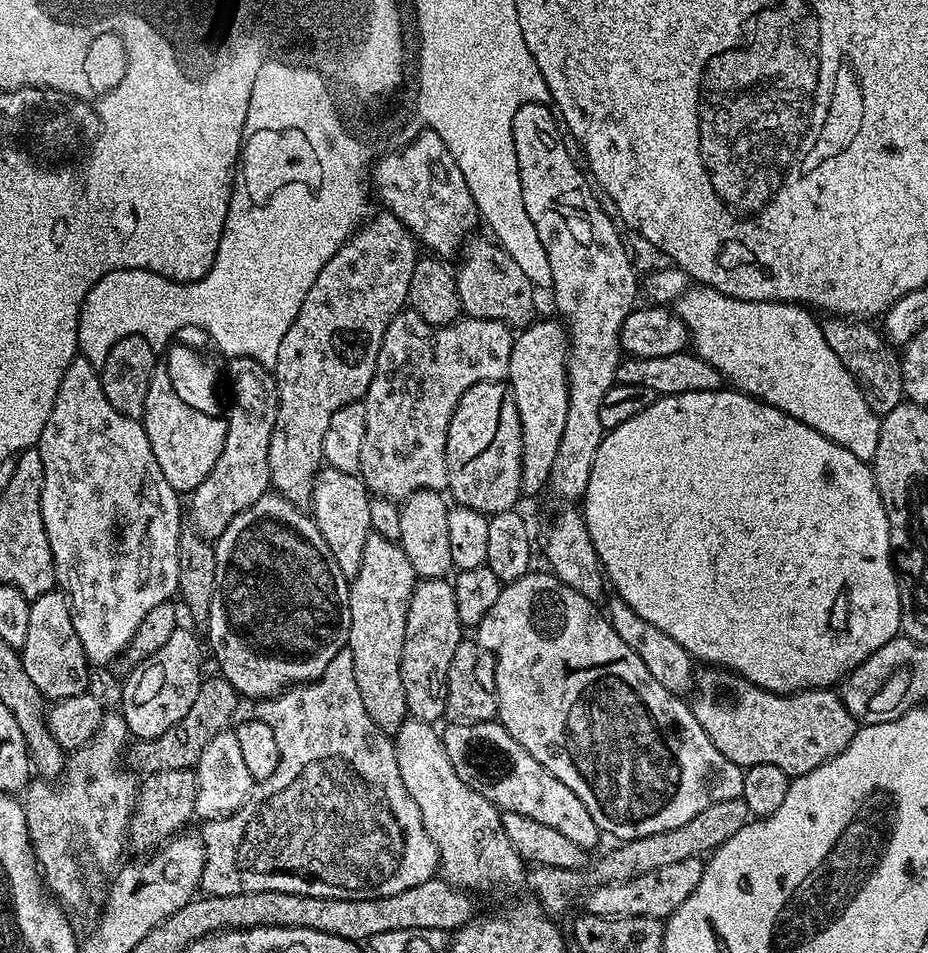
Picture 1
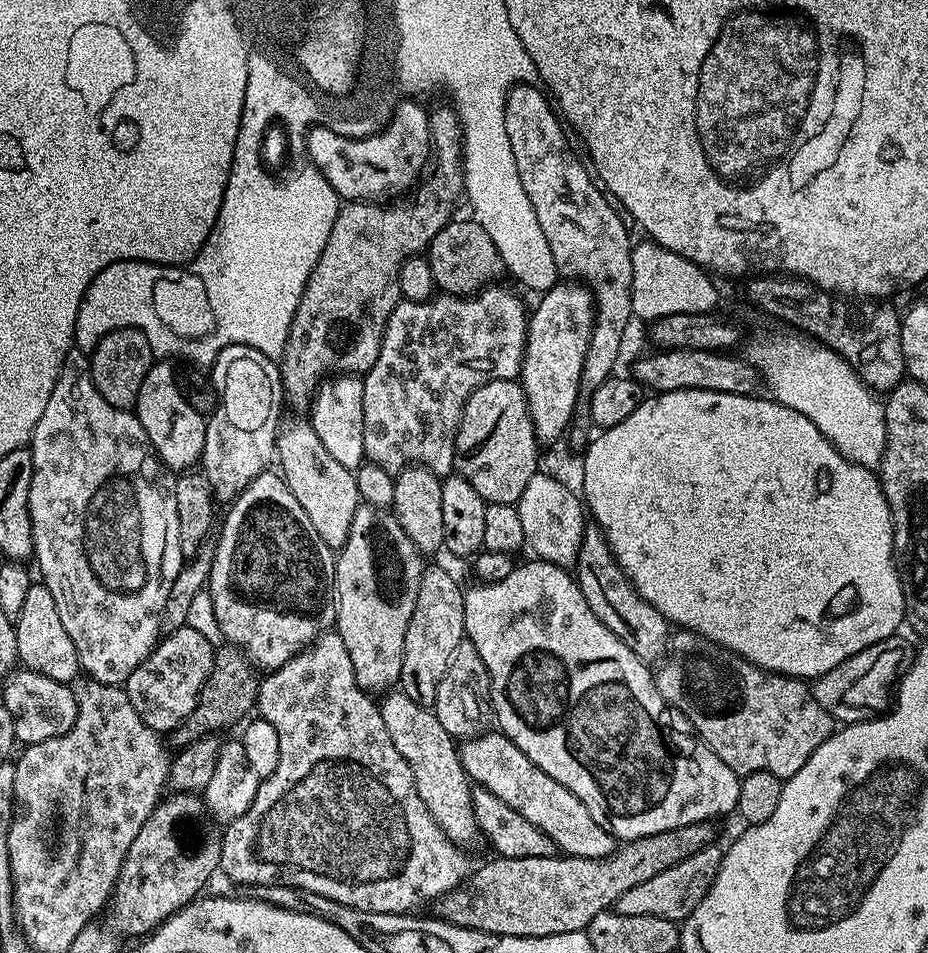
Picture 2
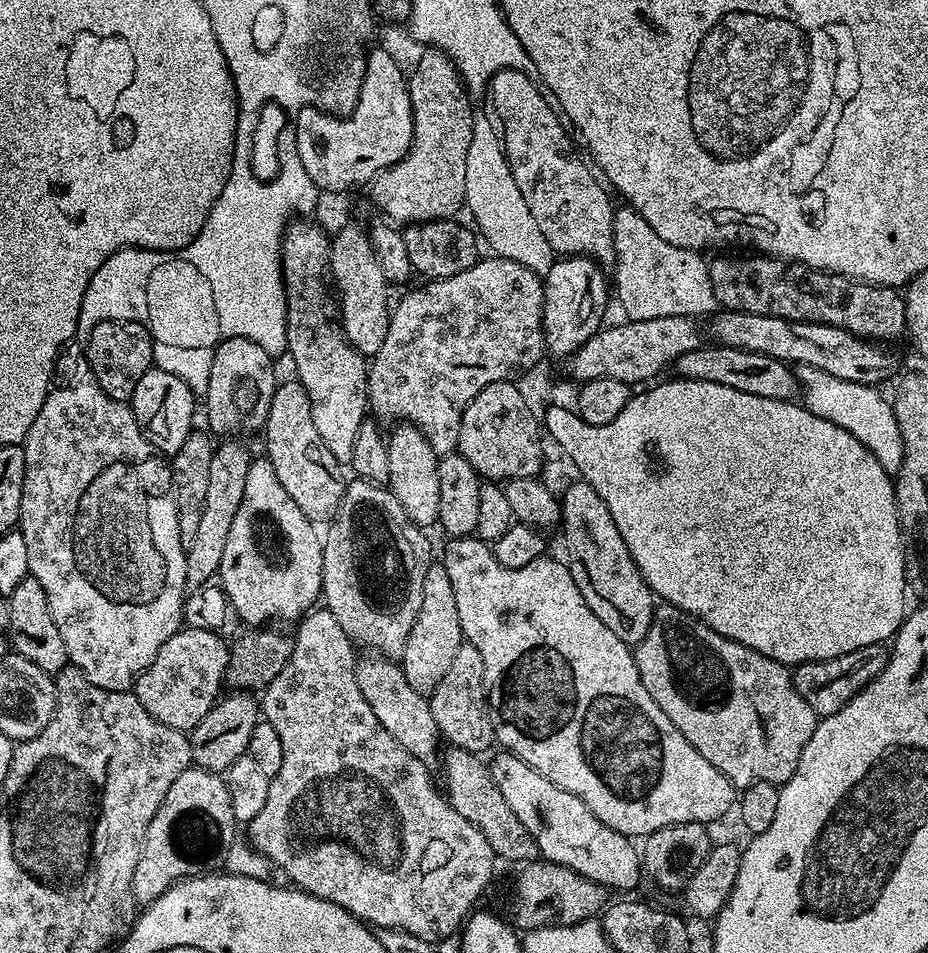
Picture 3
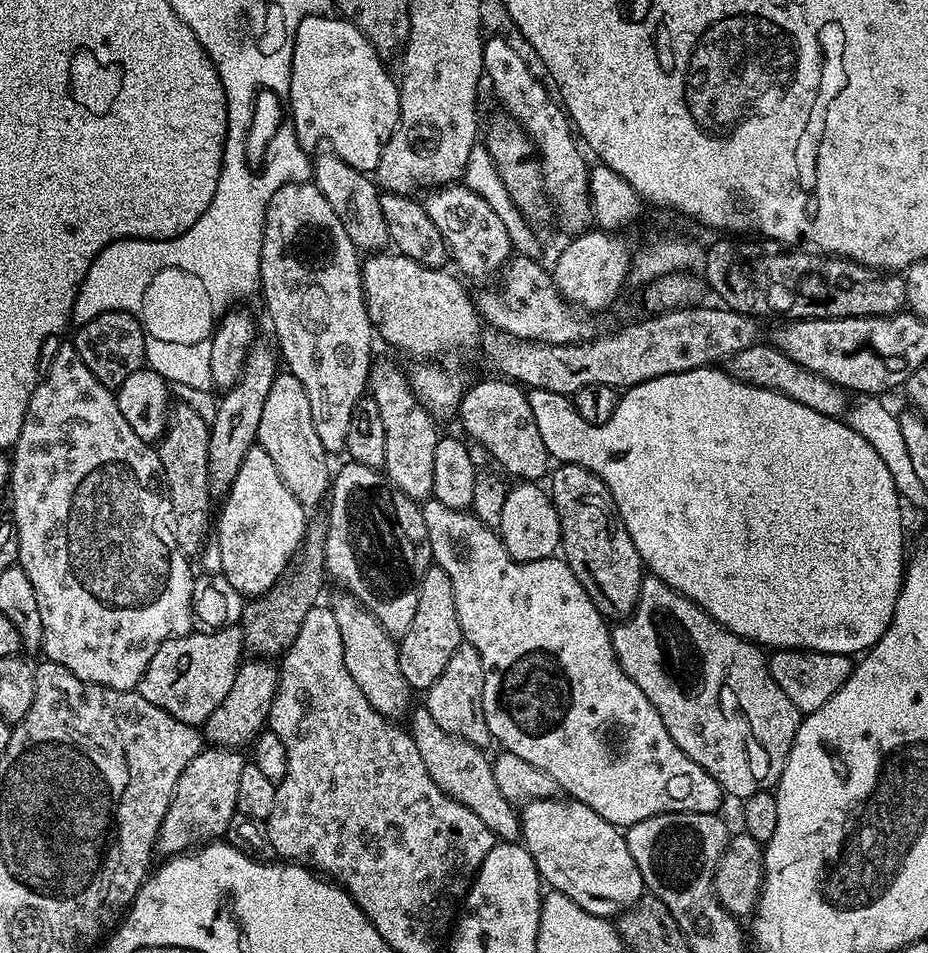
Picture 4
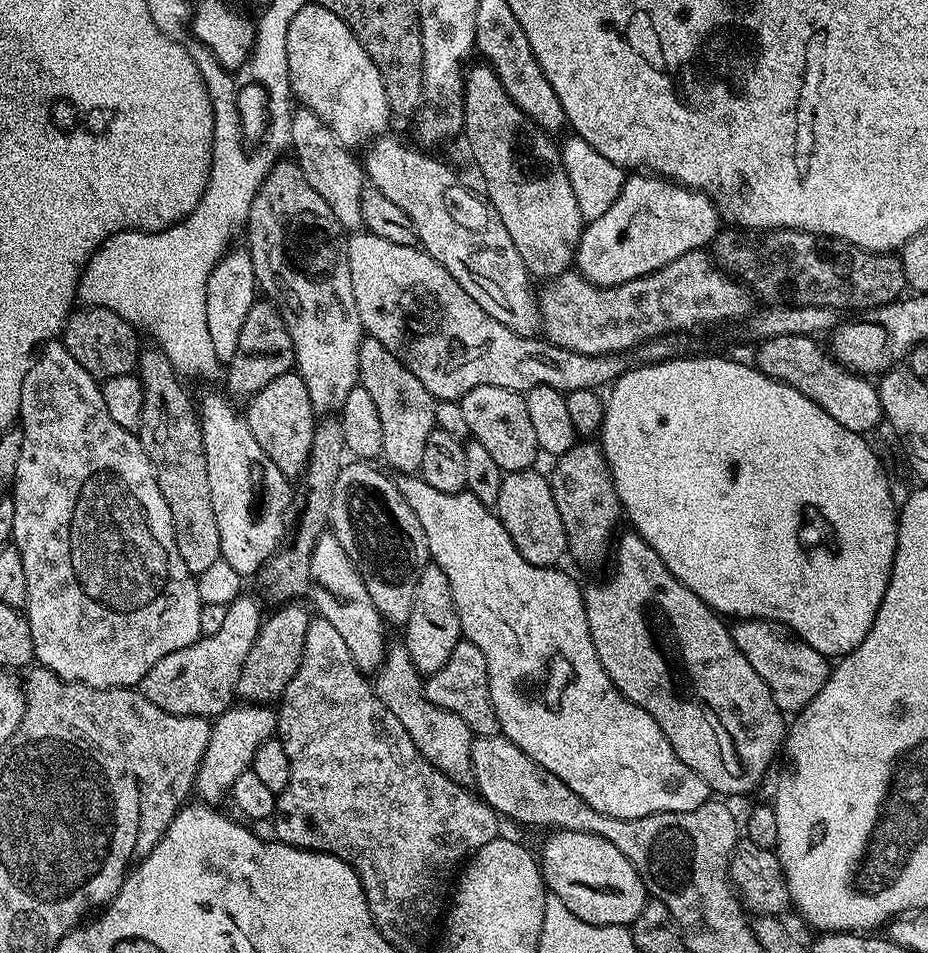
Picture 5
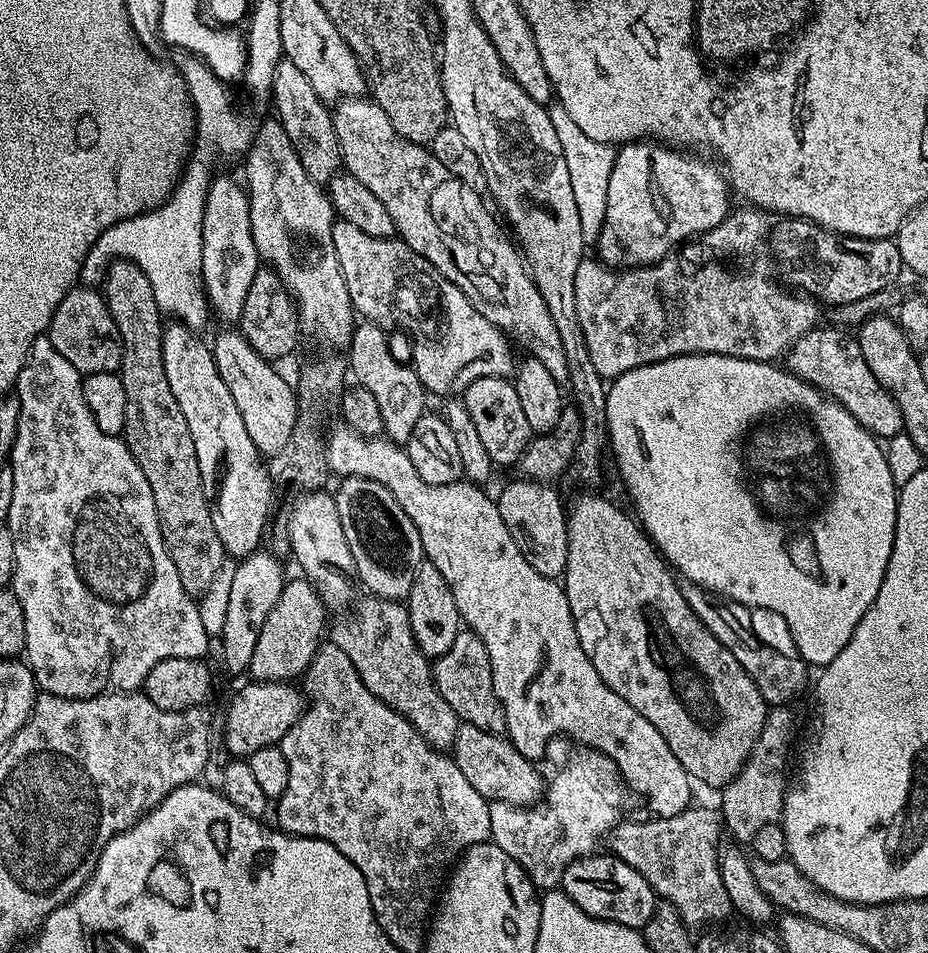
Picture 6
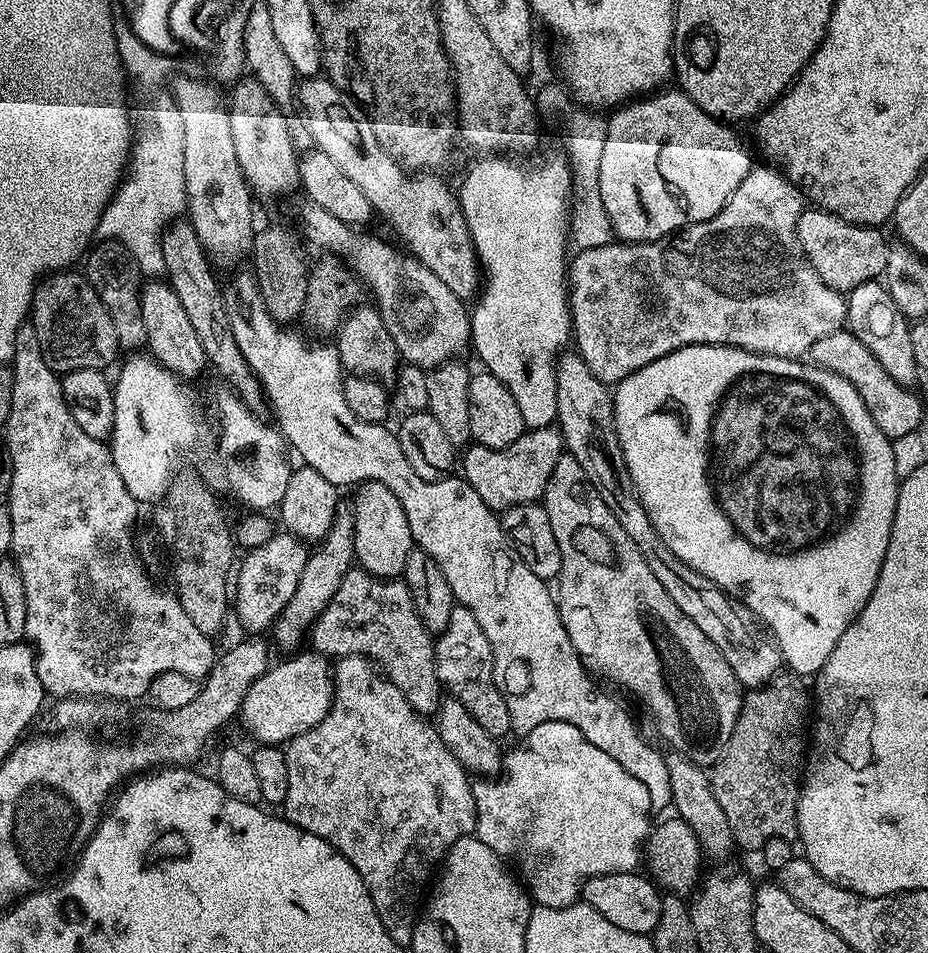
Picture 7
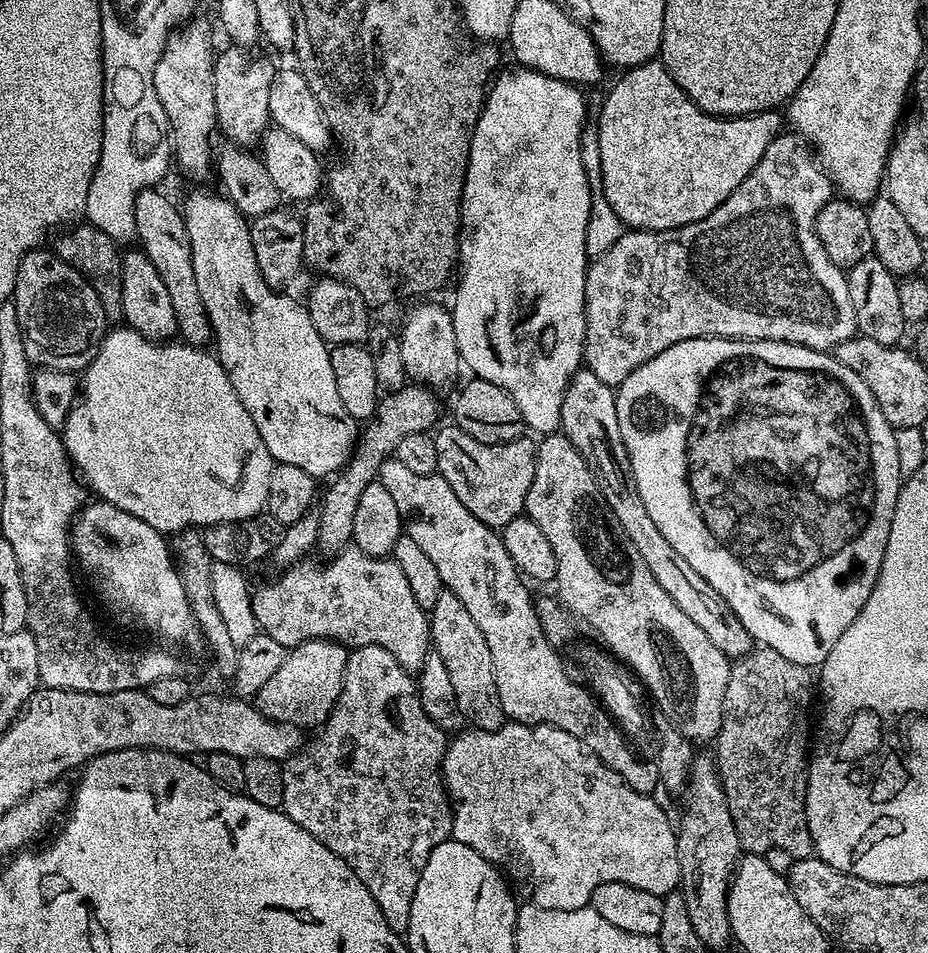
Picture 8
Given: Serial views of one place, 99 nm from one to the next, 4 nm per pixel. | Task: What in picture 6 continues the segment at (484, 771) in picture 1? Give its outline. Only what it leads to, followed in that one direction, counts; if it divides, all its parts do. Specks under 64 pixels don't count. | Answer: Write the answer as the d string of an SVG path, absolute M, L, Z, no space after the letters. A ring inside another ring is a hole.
M611 854L600 855L583 856L565 870L562 881L564 895L569 896L587 916L643 930L658 903L656 892L646 882L646 878L642 878L642 874L638 874L638 870L626 862Z

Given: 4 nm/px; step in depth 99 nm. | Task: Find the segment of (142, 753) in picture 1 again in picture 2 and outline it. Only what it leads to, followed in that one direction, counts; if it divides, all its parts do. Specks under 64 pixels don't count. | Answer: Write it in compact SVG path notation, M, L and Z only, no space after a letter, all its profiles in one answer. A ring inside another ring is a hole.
M227 642L221 645L221 648L219 645L215 649L216 663L212 665L212 673L202 686L194 710L170 733L170 740L173 740L171 743L176 743L177 749L201 740L203 736L223 733L223 728L232 728L236 723L239 725L249 715L247 712L256 708L256 696L260 692L261 681L257 669L241 648Z

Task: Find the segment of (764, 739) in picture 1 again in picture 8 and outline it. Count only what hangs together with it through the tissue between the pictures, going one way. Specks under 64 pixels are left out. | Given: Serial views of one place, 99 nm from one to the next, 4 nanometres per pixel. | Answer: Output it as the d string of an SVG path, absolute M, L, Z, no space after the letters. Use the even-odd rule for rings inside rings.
M563 434L545 435L543 439L536 444L534 482L530 482L530 492L526 494L524 512L537 524L538 530L542 530L542 534L546 534L546 539L550 541L550 546L554 550L554 558L556 559L556 579L554 581L554 587L556 587L556 589L554 589L554 592L565 609L567 609L575 619L577 616L582 623L589 624L589 626L600 635L600 637L598 637L599 643L603 645L607 651L611 652L621 664L627 664L628 667L632 669L632 675L644 685L651 703L655 705L659 712L666 714L666 718L670 718L672 725L674 725L685 738L693 742L699 742L699 740L708 740L708 742L715 741L717 734L720 732L720 727L722 726L724 699L726 698L726 682L730 678L729 657L724 656L722 650L718 650L718 646L714 646L714 642L710 642L710 638L706 638L705 632L703 632L699 626L694 626L694 621L675 604L674 598L670 598L670 594L666 594L666 590L662 590L662 586L658 586L654 574L650 574L650 570L646 567L646 562L642 562L642 554L638 554L634 542L630 542L630 538L626 538L622 526L618 526L618 518L614 518L610 506L606 506L606 502L594 482L594 474L590 474L590 466L586 466L582 454L578 454L578 450L574 450L574 442L570 442Z

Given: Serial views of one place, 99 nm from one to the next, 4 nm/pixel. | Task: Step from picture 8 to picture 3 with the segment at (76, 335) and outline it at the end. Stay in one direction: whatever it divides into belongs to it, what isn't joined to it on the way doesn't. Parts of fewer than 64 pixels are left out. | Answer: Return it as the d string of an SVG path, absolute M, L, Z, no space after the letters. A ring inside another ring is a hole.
M104 320L94 326L92 333L87 336L83 350L98 386L102 386L110 398L125 402L131 401L138 378L142 378L142 374L146 374L154 364L152 336L142 324Z

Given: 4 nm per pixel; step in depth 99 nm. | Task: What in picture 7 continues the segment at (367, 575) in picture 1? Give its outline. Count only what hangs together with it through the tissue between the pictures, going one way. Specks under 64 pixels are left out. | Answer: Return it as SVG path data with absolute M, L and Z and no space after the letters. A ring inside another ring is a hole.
M364 482L355 492L356 497L350 500L354 514L355 563L371 576L399 577L414 551L414 543L398 498L380 483Z

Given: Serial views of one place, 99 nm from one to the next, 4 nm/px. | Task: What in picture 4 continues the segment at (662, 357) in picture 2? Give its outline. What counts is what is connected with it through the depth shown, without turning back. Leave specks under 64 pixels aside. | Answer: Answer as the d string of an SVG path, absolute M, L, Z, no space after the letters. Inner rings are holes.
M757 342L746 346L746 350L738 350L738 354L726 361L726 371L738 382L781 392L794 398L794 402L802 402L802 406L810 406L810 410L818 410L818 414L840 418L850 407L850 396L845 389L826 378L816 376L814 370L806 370L806 366L800 366L794 362L794 358L786 358L782 350L768 342Z

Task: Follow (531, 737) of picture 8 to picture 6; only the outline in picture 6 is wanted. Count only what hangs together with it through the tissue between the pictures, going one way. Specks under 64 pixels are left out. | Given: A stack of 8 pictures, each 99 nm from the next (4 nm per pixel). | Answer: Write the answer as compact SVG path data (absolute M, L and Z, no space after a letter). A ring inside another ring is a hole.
M580 750L576 757L557 774L553 780L549 779L546 784L546 791L542 797L542 802L537 802L526 808L519 808L513 804L507 804L506 802L498 802L497 800L489 803L488 809L490 810L490 840L491 843L496 844L502 850L506 850L506 854L510 854L510 858L514 858L514 862L518 862L518 866L522 866L522 870L532 879L533 884L540 890L552 890L557 887L563 881L564 872L572 865L575 860L581 860L583 856L591 856L597 851L596 848L607 837L608 833L620 823L622 819L622 813L620 813L620 807L624 804L624 792L626 793L626 785L623 780L620 779L620 772L616 768L616 764L609 756L602 754L595 750Z

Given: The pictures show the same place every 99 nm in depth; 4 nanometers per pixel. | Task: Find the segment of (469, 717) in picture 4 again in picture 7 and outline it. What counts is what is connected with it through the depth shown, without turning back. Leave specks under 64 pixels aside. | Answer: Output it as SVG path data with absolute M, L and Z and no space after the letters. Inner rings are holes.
M454 606L450 610L450 622L446 630L442 630L435 637L436 645L436 673L441 685L446 689L447 695L454 697L486 730L486 734L503 738L507 732L513 731L510 722L510 710L506 710L506 702L496 685L494 678L494 654L490 646L490 638L482 634L482 626L470 614L470 610Z

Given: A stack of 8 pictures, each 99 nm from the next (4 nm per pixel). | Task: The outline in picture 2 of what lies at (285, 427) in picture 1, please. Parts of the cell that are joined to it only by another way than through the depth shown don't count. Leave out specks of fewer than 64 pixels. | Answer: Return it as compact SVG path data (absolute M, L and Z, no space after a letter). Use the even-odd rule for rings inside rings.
M455 107L448 108L432 108L428 113L428 125L432 127L432 143L434 145L434 164L436 160L436 169L432 172L432 177L428 181L425 179L423 183L415 189L416 197L408 200L405 204L396 204L400 202L392 202L387 208L384 202L348 202L341 207L340 212L334 218L334 230L330 230L330 238L326 242L326 250L322 250L322 254L318 258L318 262L314 266L314 270L310 274L310 278L304 287L302 298L298 302L298 310L292 319L290 326L290 334L286 338L286 350L280 364L280 381L284 384L284 399L289 405L293 404L296 408L307 409L310 401L315 397L317 388L320 387L322 381L329 374L366 374L374 366L374 362L378 358L378 350L382 350L382 338L384 331L388 325L390 314L395 310L396 305L400 303L402 297L400 294L400 267L402 262L408 257L423 253L427 249L428 244L434 238L434 234L438 234L438 230L442 230L442 226L446 226L449 220L453 219L456 208L456 199L463 197L466 192L464 183L464 166L462 157L464 154L464 129L460 127L460 116L457 114Z

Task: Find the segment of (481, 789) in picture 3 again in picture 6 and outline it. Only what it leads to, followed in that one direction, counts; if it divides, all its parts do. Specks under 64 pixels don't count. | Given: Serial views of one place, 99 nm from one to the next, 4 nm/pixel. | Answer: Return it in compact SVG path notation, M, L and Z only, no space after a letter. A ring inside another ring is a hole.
M364 594L337 616L340 617L333 624L331 621L330 624L330 643L338 646L338 650L342 650L342 654L346 654L350 662L354 662L354 670L358 670L366 690L370 690L374 698L386 702L386 706L402 714L402 718L406 718L406 722L410 722L410 726L414 726L414 730L422 734L422 738L430 747L441 750L451 749L462 721L446 703L446 698L438 694L438 686L432 677L432 664L429 657L424 656L422 650L418 650L418 642L414 642L414 630L410 626L407 603Z

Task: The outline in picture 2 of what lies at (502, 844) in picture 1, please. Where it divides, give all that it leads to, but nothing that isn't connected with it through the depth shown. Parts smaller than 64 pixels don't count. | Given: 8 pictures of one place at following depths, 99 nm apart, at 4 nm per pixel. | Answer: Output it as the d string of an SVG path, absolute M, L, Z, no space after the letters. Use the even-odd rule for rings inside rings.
M392 690L379 701L382 722L390 734L390 742L406 758L414 774L414 786L418 786L418 798L426 802L426 810L438 822L445 834L461 846L467 846L472 839L477 839L478 829L472 805L473 783L464 773L460 761L460 749L457 741L446 734L442 722L438 722L431 707L414 702L403 690Z

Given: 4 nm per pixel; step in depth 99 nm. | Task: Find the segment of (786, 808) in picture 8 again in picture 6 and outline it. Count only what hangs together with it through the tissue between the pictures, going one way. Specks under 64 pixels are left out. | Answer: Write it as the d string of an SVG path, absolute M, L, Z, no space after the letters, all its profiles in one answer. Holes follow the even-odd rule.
M776 706L769 711L762 734L753 746L748 761L740 768L737 776L730 783L724 785L719 793L721 796L718 811L722 817L723 827L726 829L727 835L729 832L736 840L750 842L754 838L754 834L758 834L758 830L762 830L762 826L781 823L784 814L784 794L790 784L790 781L784 777L784 771L788 768L784 759L787 758L788 747L792 744L792 731L796 728L796 720L792 717L790 709L791 707L788 706Z

